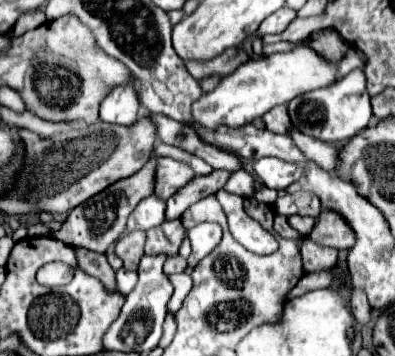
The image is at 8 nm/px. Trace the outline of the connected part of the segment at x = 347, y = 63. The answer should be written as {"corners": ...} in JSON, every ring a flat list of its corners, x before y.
{"corners":[[350,48,350,50,346,52,346,56,340,60,338,72,340,72,340,76,344,76,346,72,352,72,352,70,356,70,356,68,364,68,364,64,366,64,366,56,362,56,362,54,358,52,358,48]]}

